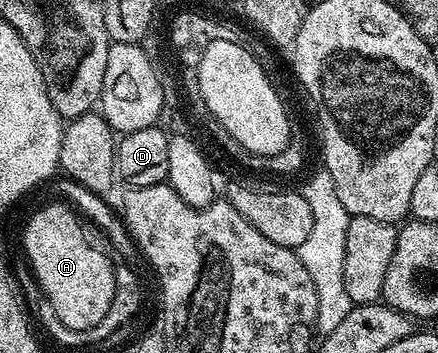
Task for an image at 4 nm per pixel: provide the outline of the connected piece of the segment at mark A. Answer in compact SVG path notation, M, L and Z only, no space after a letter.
M49 202L46 208L39 209L25 224L25 256L37 275L44 299L51 310L55 310L59 322L71 330L91 330L91 326L99 326L107 310L111 310L111 298L115 298L115 264L100 248L88 244L86 229L81 228L77 218L78 213L65 202Z

